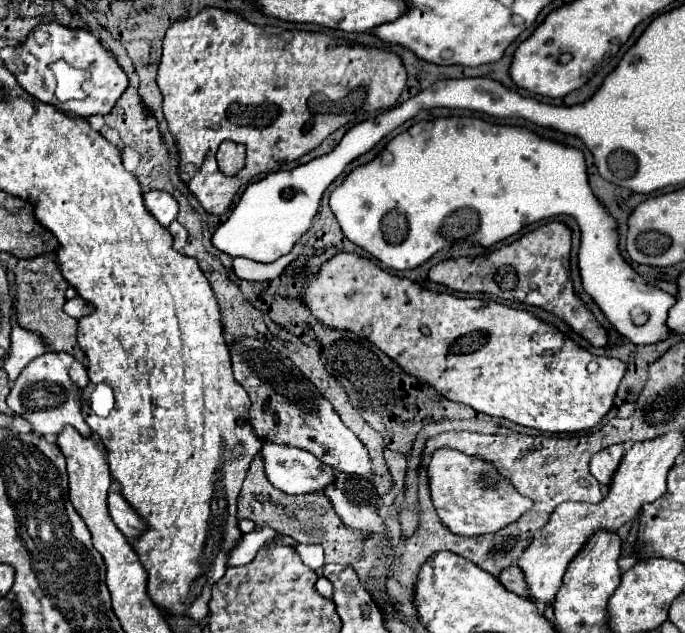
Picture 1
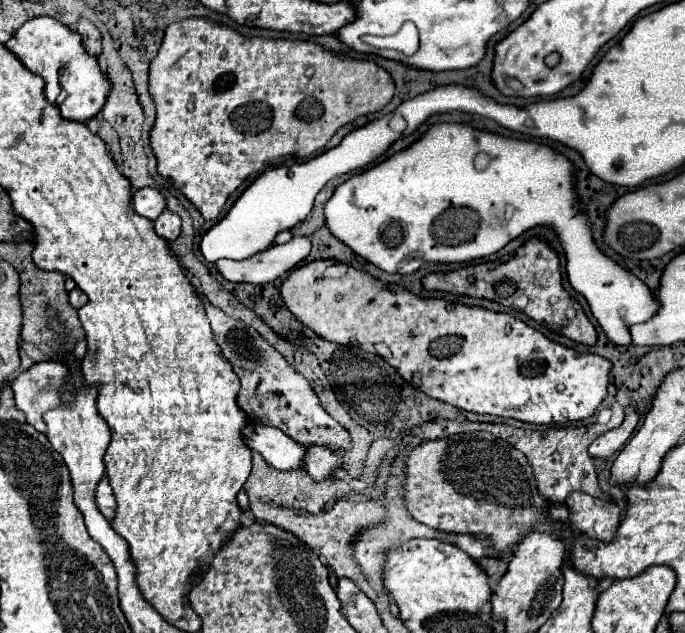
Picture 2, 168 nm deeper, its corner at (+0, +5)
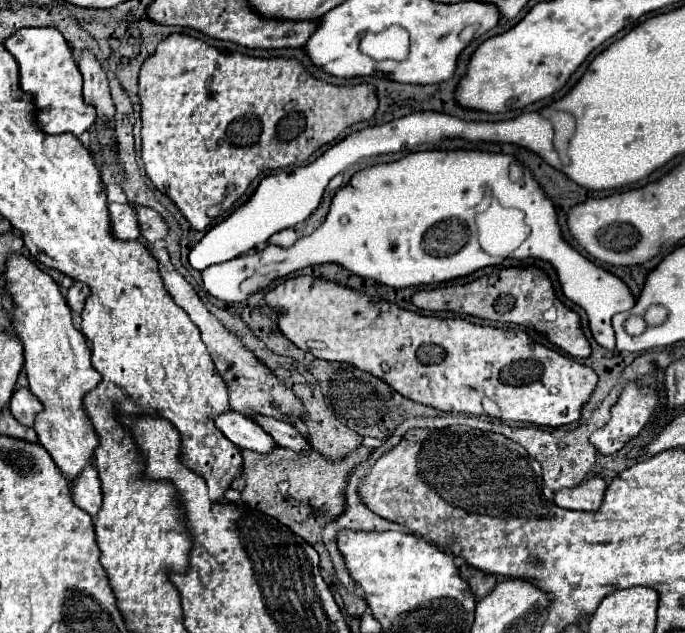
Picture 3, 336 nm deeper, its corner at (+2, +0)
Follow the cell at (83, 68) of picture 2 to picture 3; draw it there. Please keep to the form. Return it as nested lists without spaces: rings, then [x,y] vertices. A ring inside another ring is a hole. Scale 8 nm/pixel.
[[[20,28],[6,42],[6,50],[20,66],[20,86],[24,92],[34,94],[36,118],[48,134],[72,132],[80,136],[96,120],[94,106],[88,106],[82,96],[82,74],[76,66],[72,50],[60,30],[54,28]]]

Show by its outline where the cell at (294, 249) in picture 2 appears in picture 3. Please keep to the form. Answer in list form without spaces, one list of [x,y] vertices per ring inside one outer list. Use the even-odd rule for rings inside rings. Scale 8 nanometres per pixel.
[[[422,150],[412,152],[396,162],[390,164],[378,164],[372,168],[364,168],[352,176],[352,180],[340,188],[330,204],[330,212],[320,228],[316,228],[310,236],[300,238],[290,248],[280,246],[266,246],[262,252],[246,254],[242,258],[236,258],[234,262],[222,262],[222,266],[210,266],[202,272],[202,282],[206,292],[210,292],[214,298],[224,302],[242,302],[248,296],[248,290],[244,290],[244,282],[250,278],[258,278],[256,292],[264,290],[268,284],[272,284],[276,278],[284,278],[296,270],[302,270],[306,266],[334,262],[356,276],[376,280],[380,284],[392,286],[392,288],[406,288],[406,286],[418,286],[418,284],[432,284],[432,282],[446,282],[454,280],[458,276],[466,276],[474,270],[480,270],[484,266],[492,266],[492,256],[486,254],[478,242],[478,228],[476,228],[476,214],[484,212],[492,198],[498,198],[498,202],[504,208],[518,208],[526,214],[526,224],[532,228],[530,236],[520,244],[520,258],[542,258],[548,260],[560,278],[562,292],[568,300],[576,302],[584,308],[588,314],[590,330],[594,340],[608,348],[616,348],[616,334],[612,330],[612,316],[618,312],[628,312],[636,298],[632,296],[626,282],[612,272],[596,266],[586,256],[582,256],[574,246],[570,246],[560,230],[558,214],[554,208],[554,202],[544,194],[542,186],[534,180],[534,176],[524,174],[520,180],[510,180],[508,168],[516,162],[510,154],[496,154],[496,152],[484,152],[484,150]]]

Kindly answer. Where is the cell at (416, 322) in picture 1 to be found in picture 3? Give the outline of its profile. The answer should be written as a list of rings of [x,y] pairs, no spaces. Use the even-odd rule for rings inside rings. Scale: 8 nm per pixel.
[[[294,276],[278,284],[264,296],[266,304],[278,308],[282,318],[278,322],[282,334],[292,340],[298,348],[312,352],[316,358],[330,362],[348,362],[360,370],[372,372],[374,376],[386,380],[396,392],[404,398],[410,398],[418,404],[432,406],[442,412],[460,414],[468,412],[482,416],[482,400],[490,398],[498,404],[502,420],[510,422],[530,422],[536,426],[564,426],[576,422],[582,414],[584,404],[592,398],[592,392],[598,384],[598,376],[590,366],[578,364],[576,360],[562,356],[556,350],[550,350],[534,342],[524,330],[518,328],[494,328],[472,324],[464,318],[436,318],[422,316],[418,312],[404,310],[396,304],[390,310],[382,312],[376,302],[350,304],[352,290],[342,284],[328,282],[322,292],[320,276]],[[310,342],[324,342],[324,348],[310,348]]]

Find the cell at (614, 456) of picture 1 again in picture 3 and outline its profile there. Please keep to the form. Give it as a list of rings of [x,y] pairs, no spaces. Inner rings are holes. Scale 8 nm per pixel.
[[[628,384],[612,406],[610,422],[590,436],[592,446],[600,454],[618,452],[628,440],[632,440],[654,416],[658,396],[650,388]]]

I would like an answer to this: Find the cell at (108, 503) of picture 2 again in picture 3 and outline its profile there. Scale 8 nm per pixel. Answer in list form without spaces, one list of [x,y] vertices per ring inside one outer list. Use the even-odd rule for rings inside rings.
[[[88,466],[80,478],[70,486],[76,506],[80,506],[84,512],[88,512],[92,518],[96,518],[100,506],[102,506],[102,488],[98,482],[98,470],[96,466]]]

